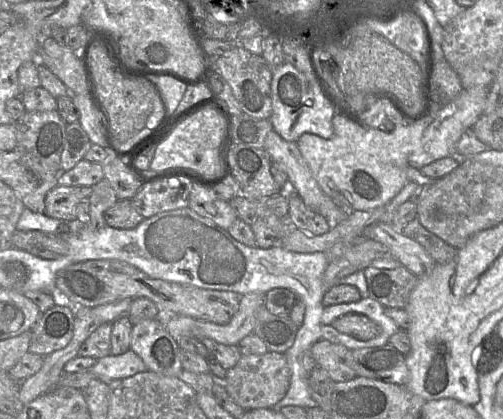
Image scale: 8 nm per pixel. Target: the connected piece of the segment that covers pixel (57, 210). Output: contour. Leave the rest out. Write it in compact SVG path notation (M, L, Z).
M57 185L46 195L43 213L62 222L71 222L76 219L77 205L88 201L91 193L89 186Z

